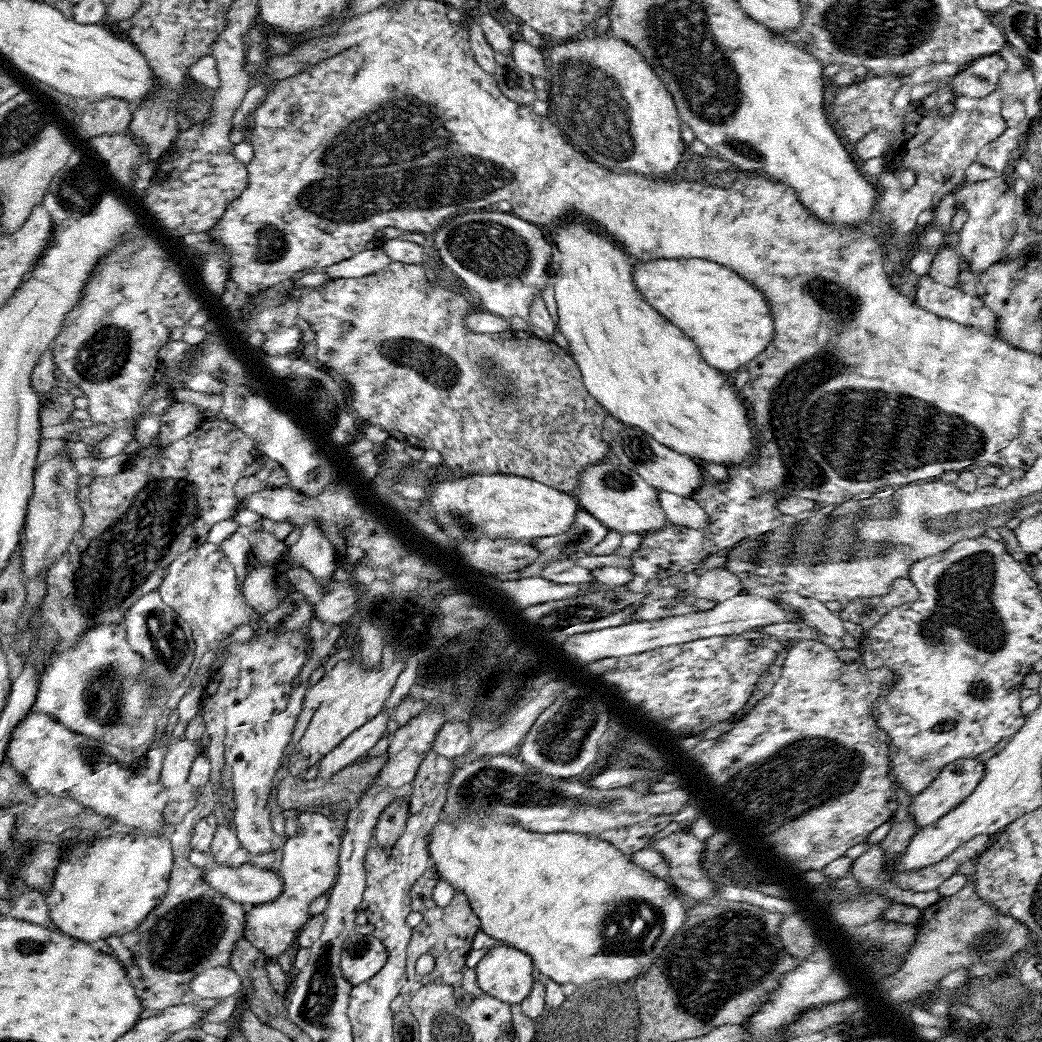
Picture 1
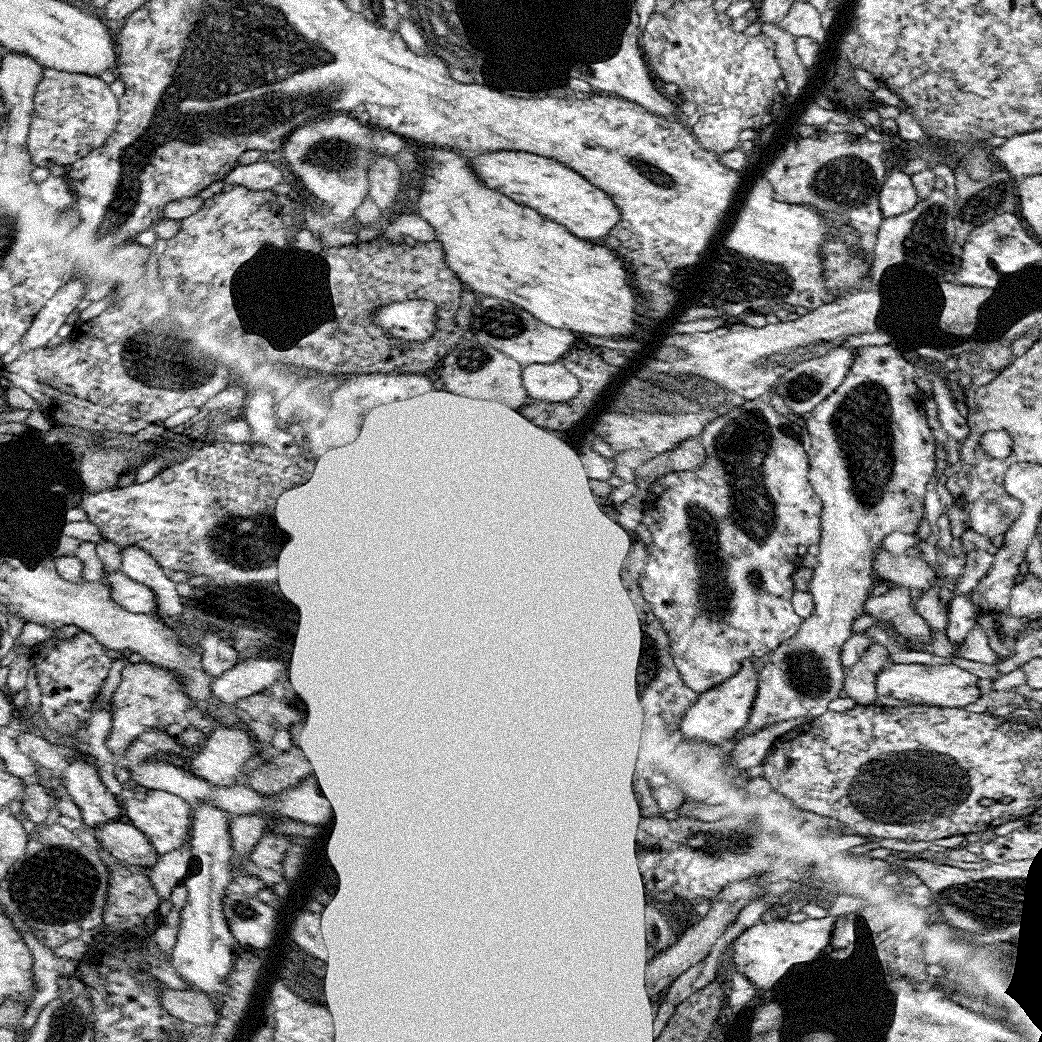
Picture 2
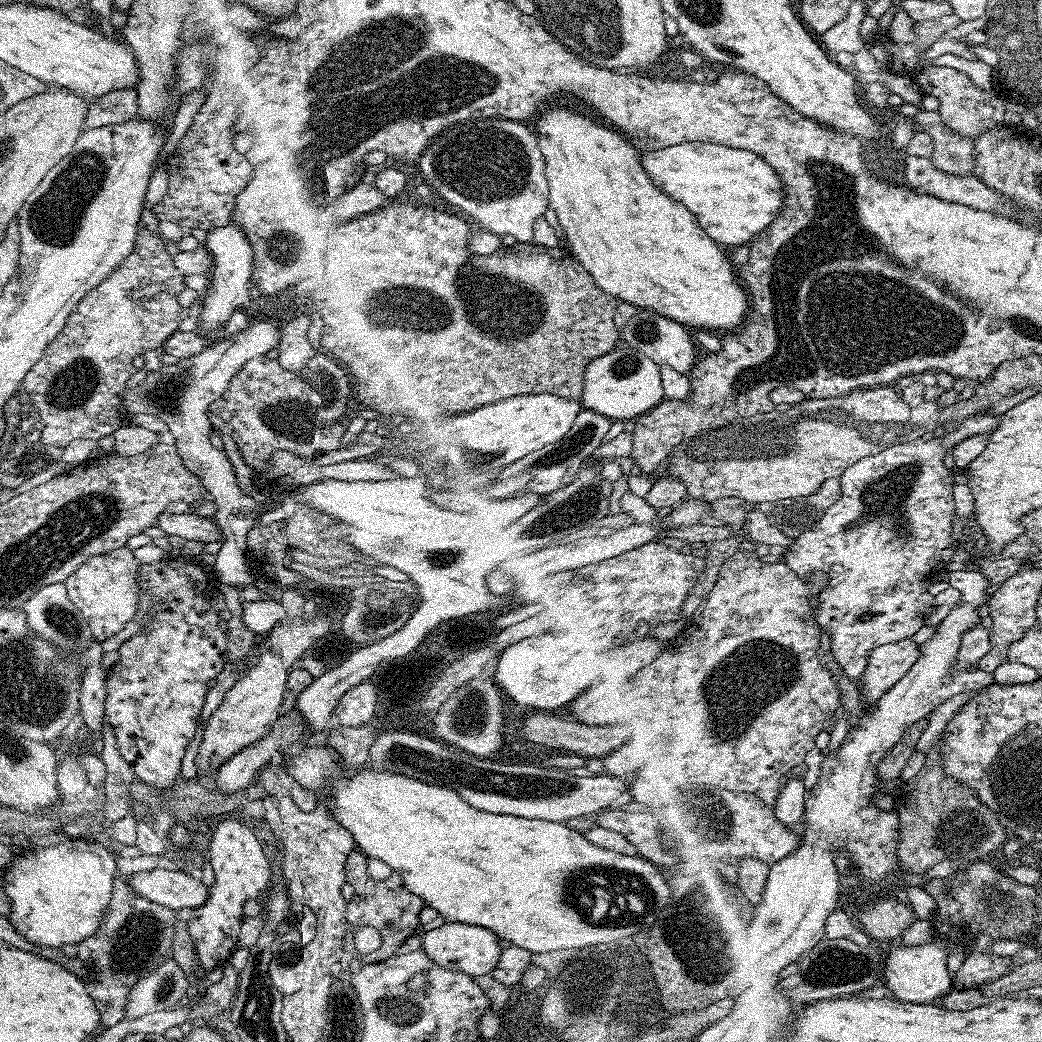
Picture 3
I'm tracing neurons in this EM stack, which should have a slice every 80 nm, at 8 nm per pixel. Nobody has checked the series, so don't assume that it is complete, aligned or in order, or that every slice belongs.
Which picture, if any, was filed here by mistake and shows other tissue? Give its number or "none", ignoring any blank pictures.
none

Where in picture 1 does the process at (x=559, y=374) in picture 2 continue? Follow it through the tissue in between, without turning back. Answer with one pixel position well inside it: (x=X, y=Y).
(x=682, y=511)

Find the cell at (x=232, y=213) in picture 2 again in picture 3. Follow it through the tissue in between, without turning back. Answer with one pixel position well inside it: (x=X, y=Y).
(x=529, y=320)

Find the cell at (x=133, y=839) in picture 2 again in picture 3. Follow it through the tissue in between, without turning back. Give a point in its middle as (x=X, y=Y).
(x=170, y=889)

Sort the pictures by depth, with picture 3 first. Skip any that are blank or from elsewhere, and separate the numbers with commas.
3, 1, 2

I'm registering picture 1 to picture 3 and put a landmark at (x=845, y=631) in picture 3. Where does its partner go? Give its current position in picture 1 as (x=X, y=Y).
(x=921, y=738)

